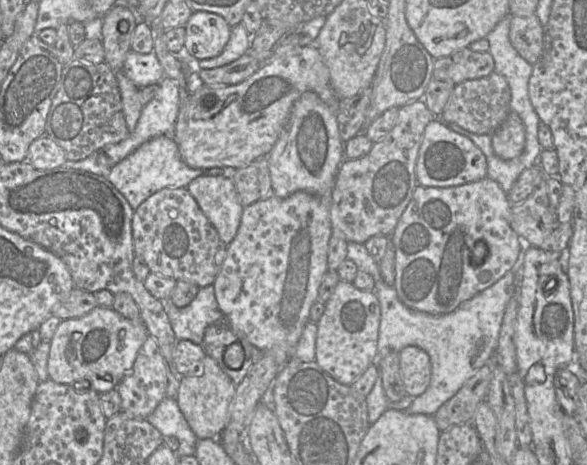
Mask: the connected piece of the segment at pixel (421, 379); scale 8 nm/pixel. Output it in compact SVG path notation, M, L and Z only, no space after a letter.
M407 346L399 352L399 362L406 394L417 397L424 393L431 379L428 354L417 346Z

